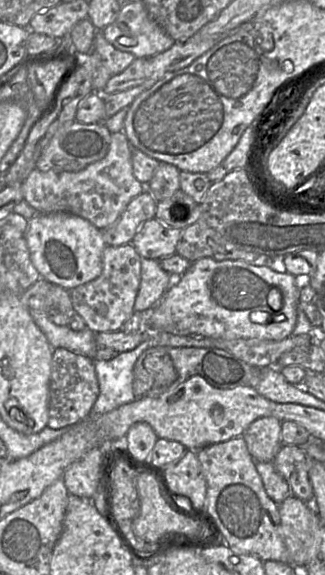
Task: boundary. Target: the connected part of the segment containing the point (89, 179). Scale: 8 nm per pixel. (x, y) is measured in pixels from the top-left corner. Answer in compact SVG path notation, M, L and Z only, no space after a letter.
M124 132L111 134L106 156L78 172L40 171L35 168L21 183L24 200L38 214L66 212L92 223L99 230L113 225L128 203L146 186L133 174L131 149Z

